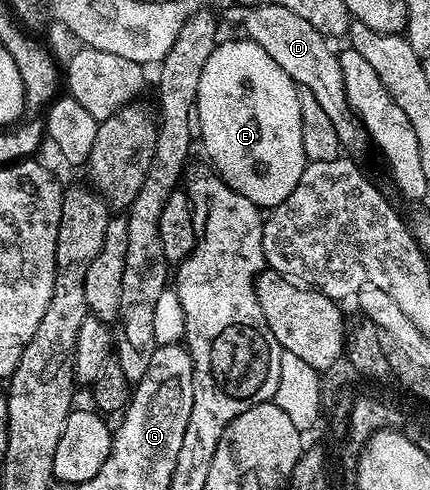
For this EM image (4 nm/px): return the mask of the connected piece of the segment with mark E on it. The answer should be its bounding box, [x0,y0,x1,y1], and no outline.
[195,38,307,209]

